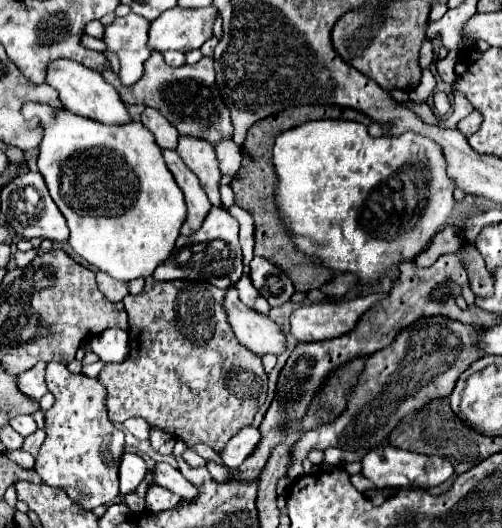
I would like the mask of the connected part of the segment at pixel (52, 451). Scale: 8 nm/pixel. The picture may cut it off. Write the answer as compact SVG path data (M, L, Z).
M64 364L46 366L46 384L56 402L44 412L46 440L36 458L36 472L44 484L62 488L82 508L92 510L118 498L118 460L124 452L124 432L118 432L106 414L108 390L98 378L66 372Z

